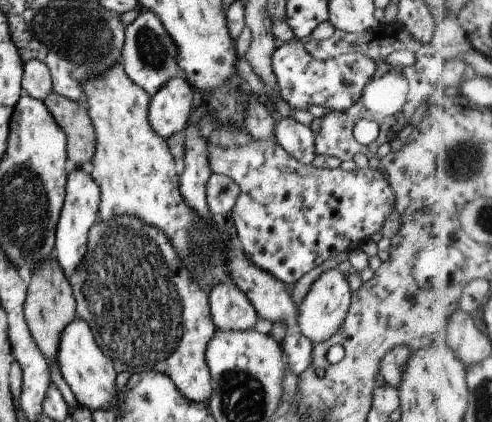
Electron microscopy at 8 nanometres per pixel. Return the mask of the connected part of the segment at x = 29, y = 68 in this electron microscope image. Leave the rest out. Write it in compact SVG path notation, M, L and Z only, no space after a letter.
M37 58L25 62L22 76L23 93L37 100L45 100L49 92L54 90L52 76L47 65Z

